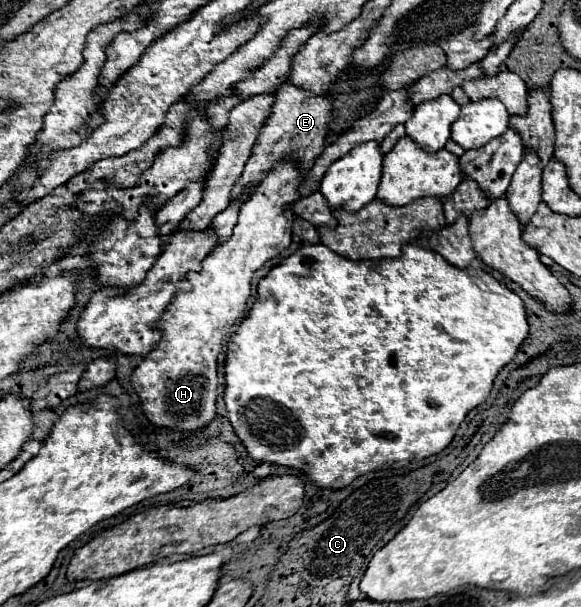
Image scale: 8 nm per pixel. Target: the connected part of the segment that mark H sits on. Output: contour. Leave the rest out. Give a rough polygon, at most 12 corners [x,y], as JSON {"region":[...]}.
{"region":[[277,164],[189,274],[133,370],[147,420],[215,418],[217,356],[253,272],[291,246],[303,176]]}

